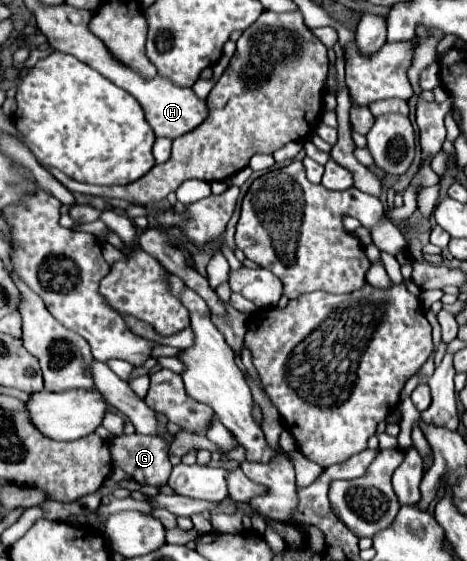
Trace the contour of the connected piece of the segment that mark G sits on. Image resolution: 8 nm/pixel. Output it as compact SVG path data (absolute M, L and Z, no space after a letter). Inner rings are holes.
M119 435L109 441L113 465L121 467L131 479L141 485L159 487L171 473L167 443L147 435Z

